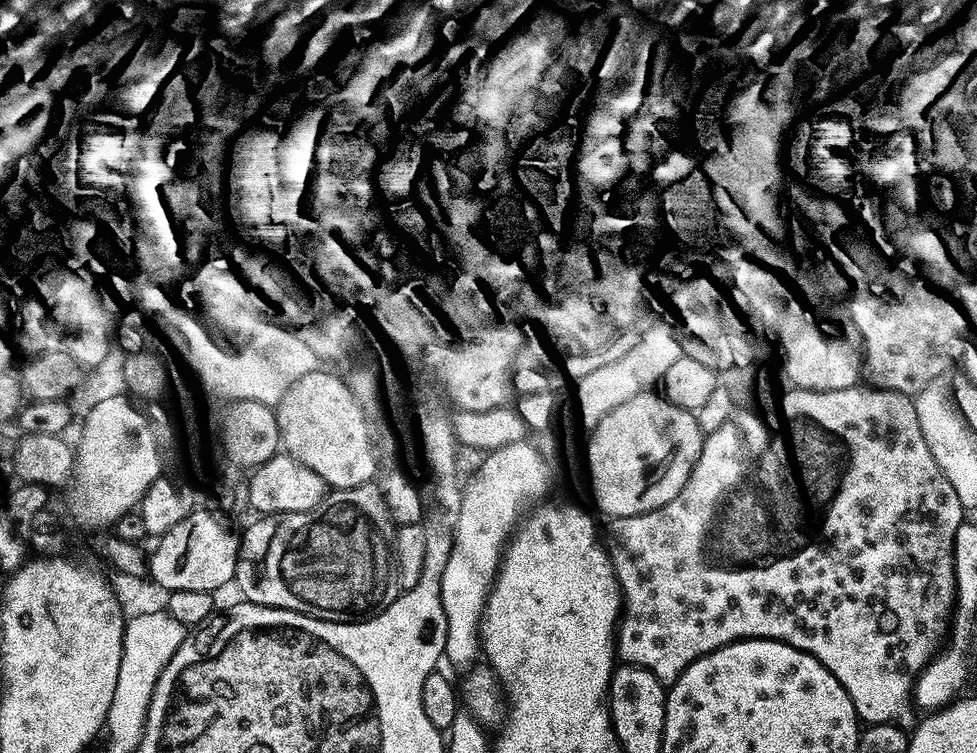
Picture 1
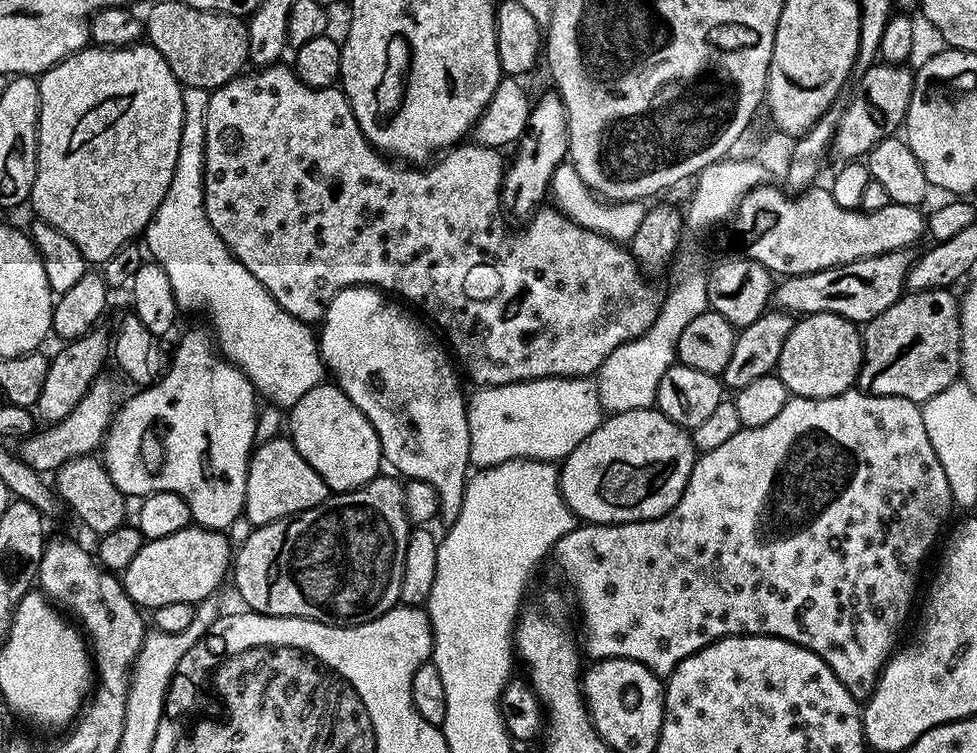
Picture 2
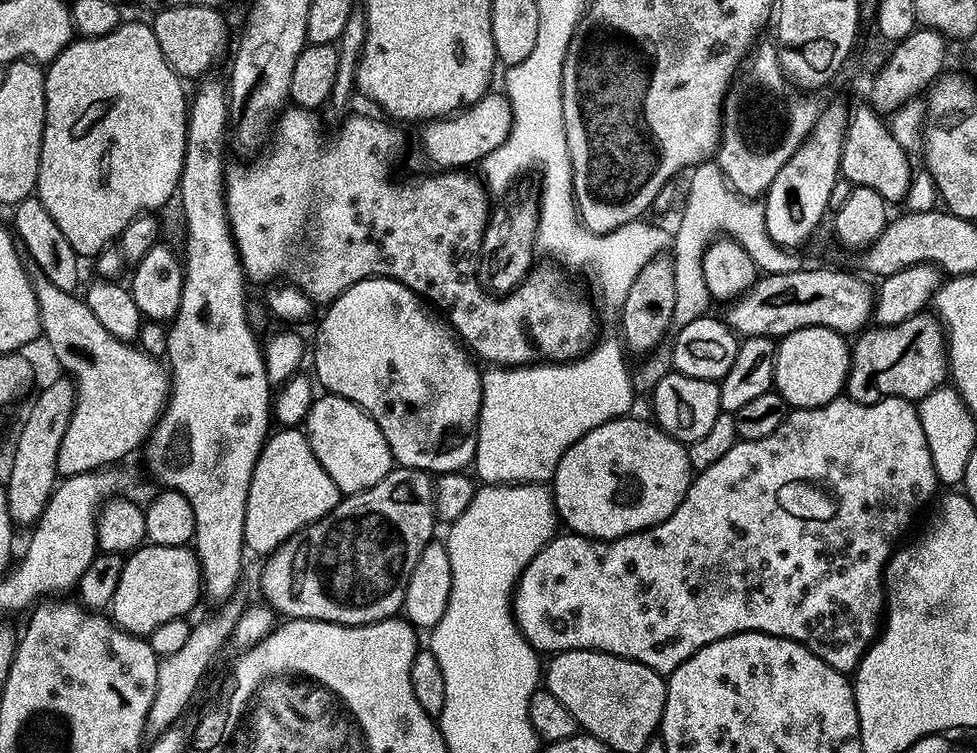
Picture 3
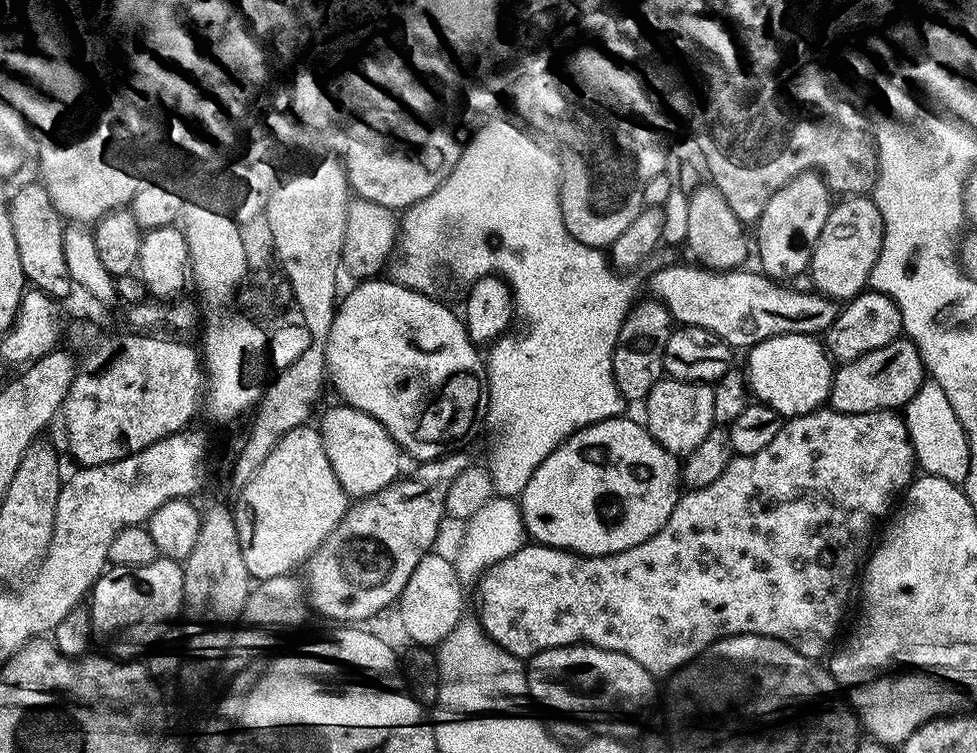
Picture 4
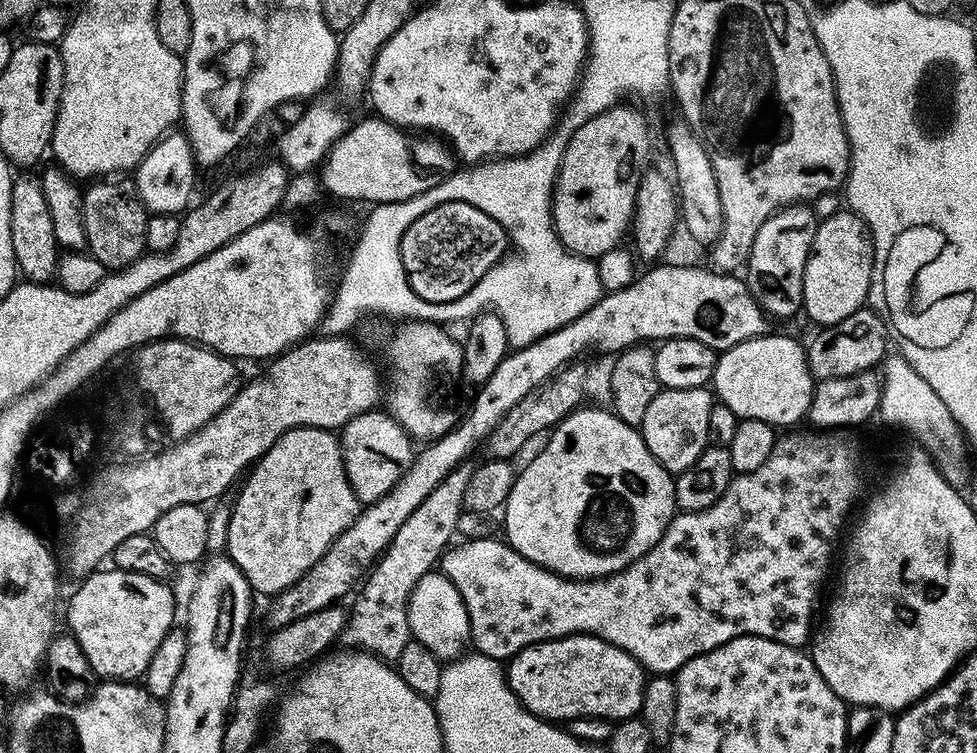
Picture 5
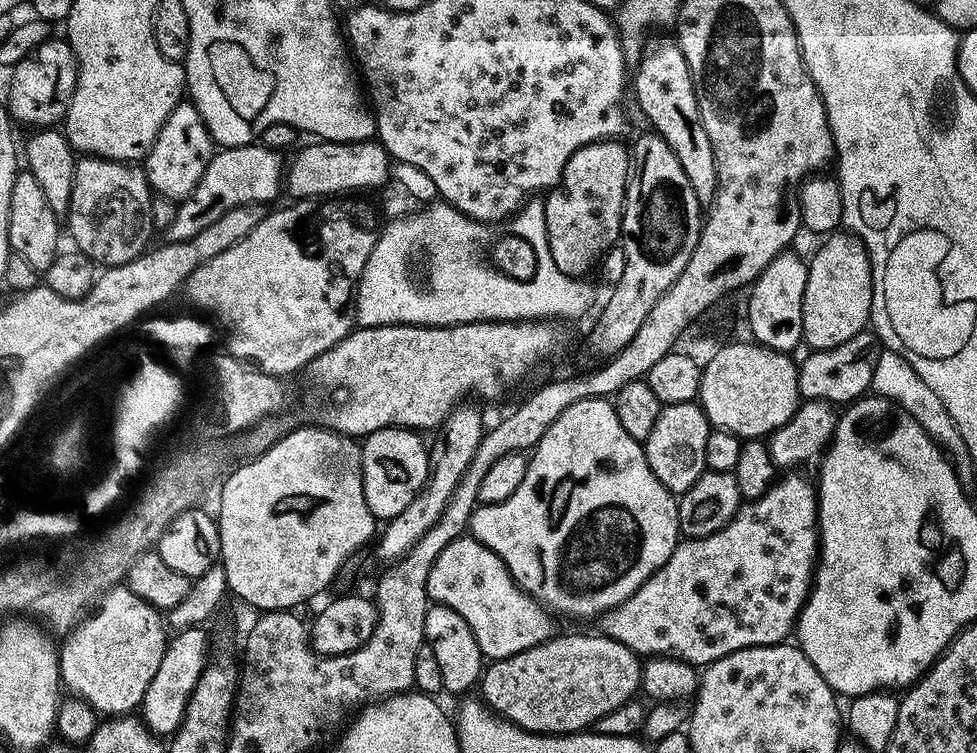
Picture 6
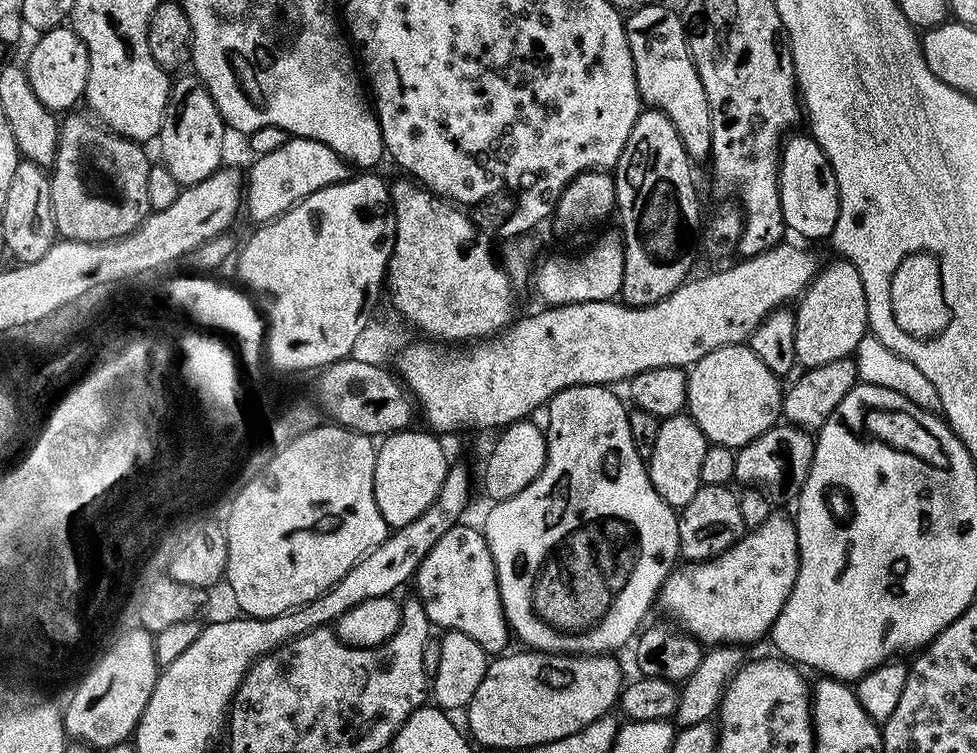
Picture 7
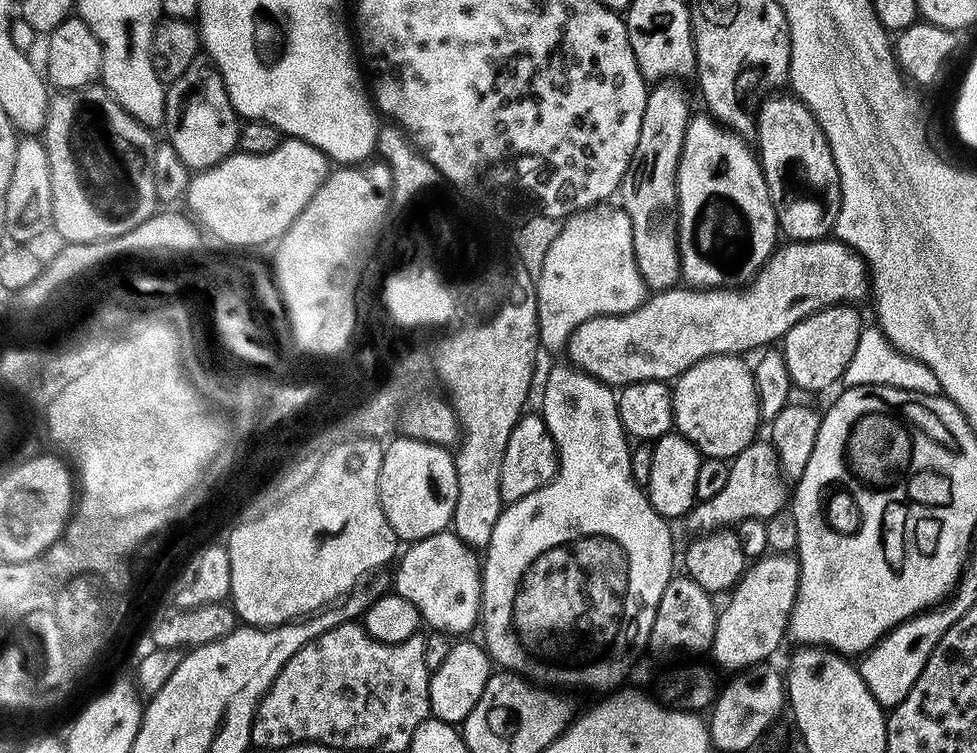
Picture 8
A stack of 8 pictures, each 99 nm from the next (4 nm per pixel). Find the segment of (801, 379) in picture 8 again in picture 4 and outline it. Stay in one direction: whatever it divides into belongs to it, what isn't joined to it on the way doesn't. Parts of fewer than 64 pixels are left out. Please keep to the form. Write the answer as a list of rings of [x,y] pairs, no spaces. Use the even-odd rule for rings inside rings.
[[[845,195],[841,204],[833,203],[828,209],[826,226],[822,226],[822,234],[818,234],[818,242],[812,251],[812,260],[808,264],[808,272],[812,276],[811,287],[821,296],[835,302],[847,302],[869,287],[868,279],[874,270],[874,262],[878,262],[878,254],[884,241],[884,219],[871,195]]]

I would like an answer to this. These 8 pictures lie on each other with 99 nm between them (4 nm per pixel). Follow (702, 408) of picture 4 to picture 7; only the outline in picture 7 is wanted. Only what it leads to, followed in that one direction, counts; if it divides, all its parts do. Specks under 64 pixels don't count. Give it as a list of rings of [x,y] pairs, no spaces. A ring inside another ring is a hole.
[[[681,414],[660,420],[660,429],[654,438],[654,450],[650,459],[646,461],[646,467],[654,490],[673,510],[685,508],[690,498],[698,494],[702,486],[700,483],[702,458],[709,446],[707,438],[702,434],[699,426],[693,422],[691,416]]]

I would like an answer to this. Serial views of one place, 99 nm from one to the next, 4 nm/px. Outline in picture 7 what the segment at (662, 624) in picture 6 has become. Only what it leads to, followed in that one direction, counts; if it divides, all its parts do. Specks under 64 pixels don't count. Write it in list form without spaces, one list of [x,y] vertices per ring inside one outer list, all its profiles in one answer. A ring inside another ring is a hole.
[[[771,514],[757,528],[745,531],[720,556],[703,562],[688,562],[683,566],[668,575],[660,588],[658,604],[681,624],[676,623],[685,633],[704,646],[747,646],[763,636],[765,639],[771,633],[778,614],[782,614],[782,606],[786,606],[786,598],[790,598],[790,590],[794,590],[800,569],[800,551],[793,517]]]

